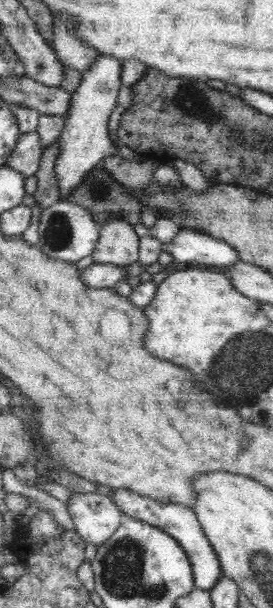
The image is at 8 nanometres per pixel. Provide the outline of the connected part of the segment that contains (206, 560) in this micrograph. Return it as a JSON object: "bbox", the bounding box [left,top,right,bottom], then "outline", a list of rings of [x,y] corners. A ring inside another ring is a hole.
{"bbox":[109,488,223,591],"outline":[[[127,488],[114,489],[109,496],[121,510],[123,516],[154,525],[169,534],[173,539],[177,539],[177,542],[189,557],[189,562],[191,562],[195,588],[210,591],[217,581],[223,577],[221,562],[217,560],[217,555],[213,552],[209,539],[205,536],[197,514],[193,509],[175,502],[157,501],[143,496],[143,494],[127,490]]]}

